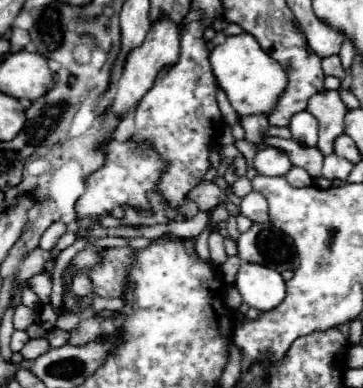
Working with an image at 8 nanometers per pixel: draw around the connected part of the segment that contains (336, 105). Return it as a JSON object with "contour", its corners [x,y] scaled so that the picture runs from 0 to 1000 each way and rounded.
{"contour":[[[928,232],[879,237],[851,253],[846,289],[857,289],[879,314],[879,366],[873,381],[890,402],[917,392],[917,366],[928,351],[945,345],[945,304],[956,294],[956,278],[945,258],[934,253]]]}

